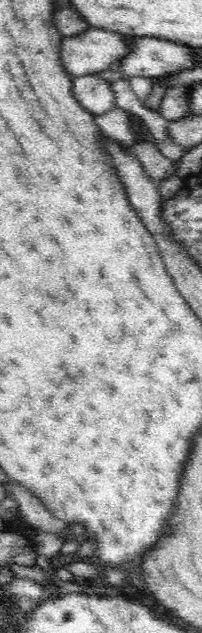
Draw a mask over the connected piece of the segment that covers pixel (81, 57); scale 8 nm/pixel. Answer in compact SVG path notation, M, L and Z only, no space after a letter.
M94 27L74 36L63 37L62 68L72 77L104 72L131 52L127 38L122 33Z

